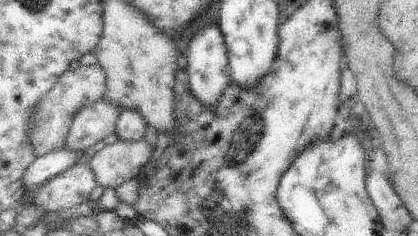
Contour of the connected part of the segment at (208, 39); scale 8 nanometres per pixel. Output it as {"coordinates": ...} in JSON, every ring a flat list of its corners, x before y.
{"coordinates":[[217,21,215,25,207,26,201,29,191,41,188,55,189,71,193,91,197,99,205,104,205,107,219,105,223,95,229,91,231,82,233,82,230,69,230,47,227,45,225,33]]}

